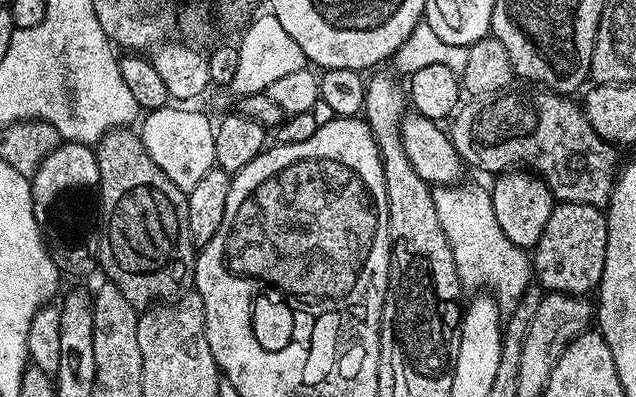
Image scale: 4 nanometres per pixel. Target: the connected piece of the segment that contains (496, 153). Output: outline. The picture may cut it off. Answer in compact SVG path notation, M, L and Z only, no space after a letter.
M512 86L493 96L471 98L456 111L450 121L449 135L464 165L490 174L502 174L516 166L530 166L547 184L556 201L564 204L592 204L603 208L611 203L615 177L620 167L620 149L605 141L593 130L582 107L570 95L544 90L538 86Z

